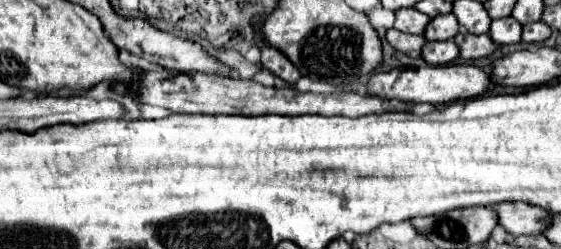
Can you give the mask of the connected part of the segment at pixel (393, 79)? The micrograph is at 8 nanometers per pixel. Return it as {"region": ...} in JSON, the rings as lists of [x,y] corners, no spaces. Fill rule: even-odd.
{"region":[[[447,64],[447,66],[423,66],[423,68],[403,68],[391,72],[379,72],[369,78],[369,94],[381,98],[397,98],[401,102],[429,102],[435,106],[451,104],[457,100],[469,100],[485,94],[493,88],[491,74],[479,66],[469,64]]]}

